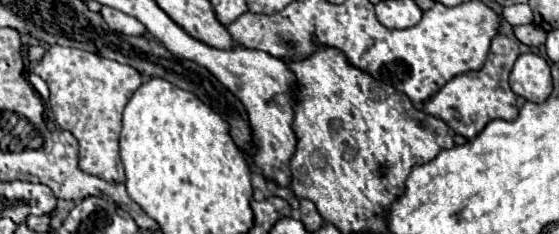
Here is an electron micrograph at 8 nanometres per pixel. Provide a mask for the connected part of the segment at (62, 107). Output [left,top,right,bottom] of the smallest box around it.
[34,46,142,182]

